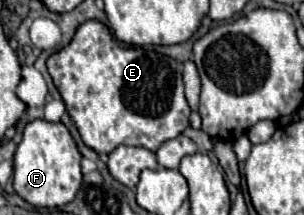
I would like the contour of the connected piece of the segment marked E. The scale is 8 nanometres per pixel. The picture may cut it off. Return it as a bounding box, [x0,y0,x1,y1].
[47,20,191,154]

